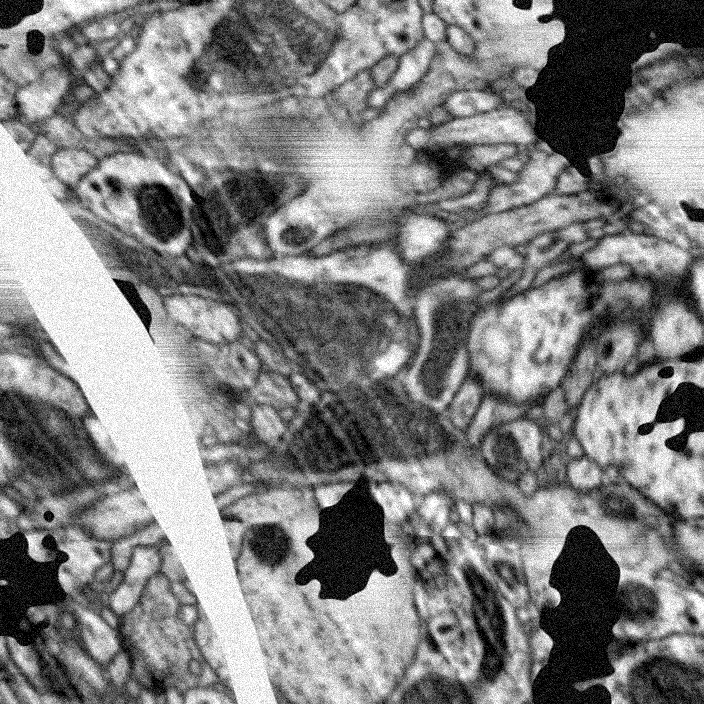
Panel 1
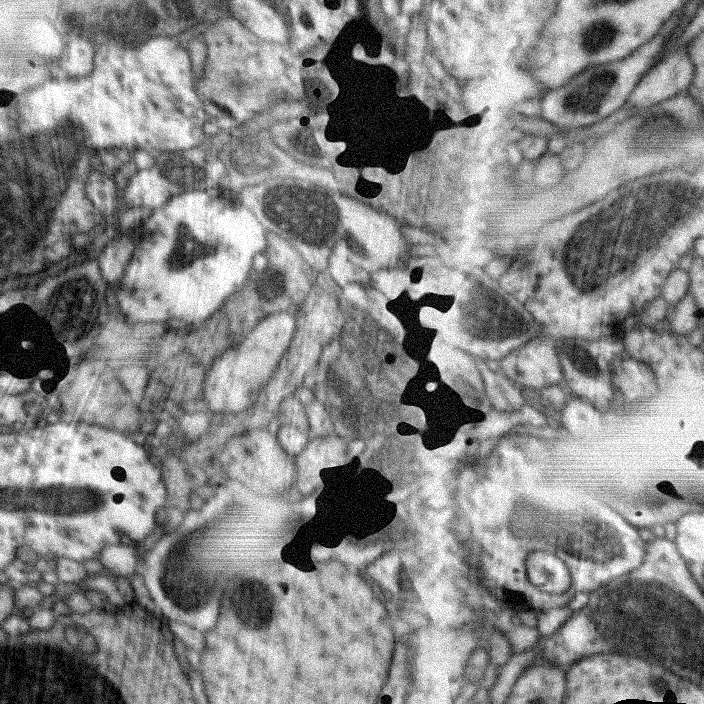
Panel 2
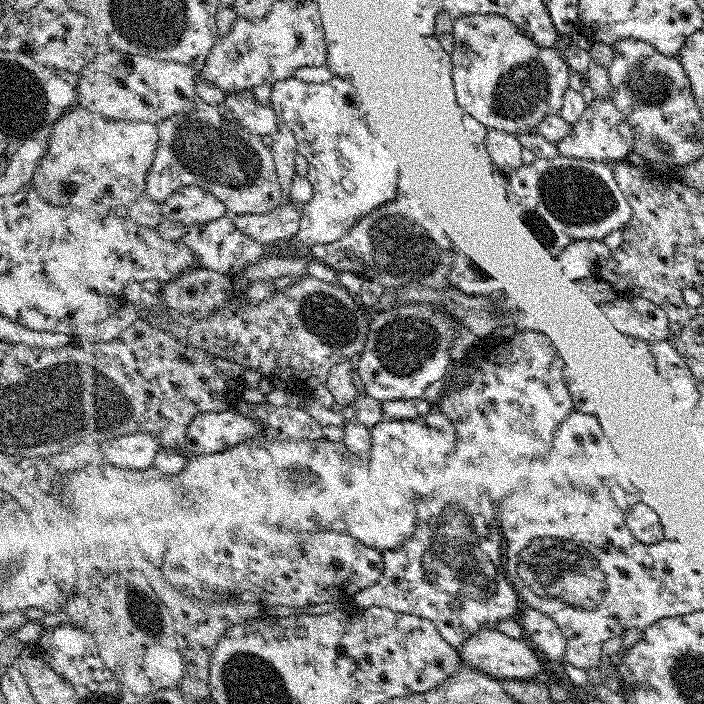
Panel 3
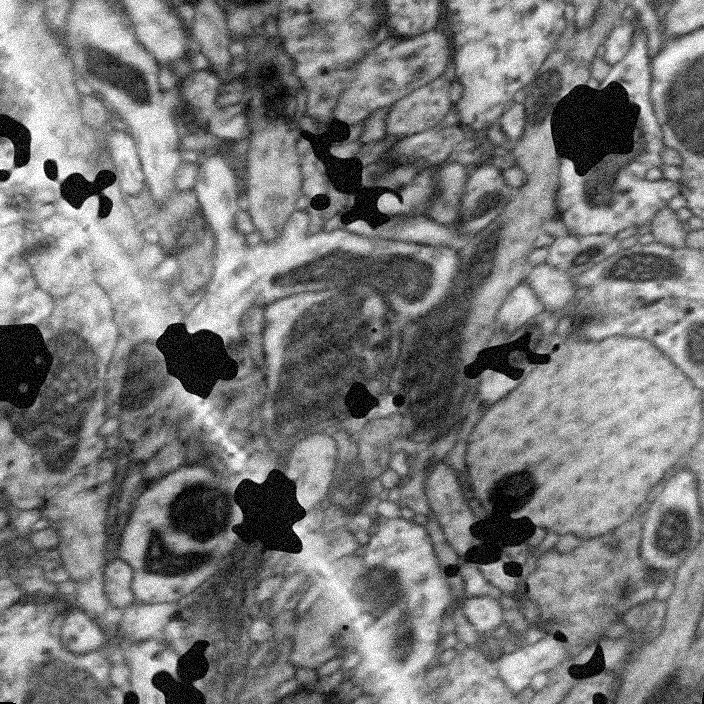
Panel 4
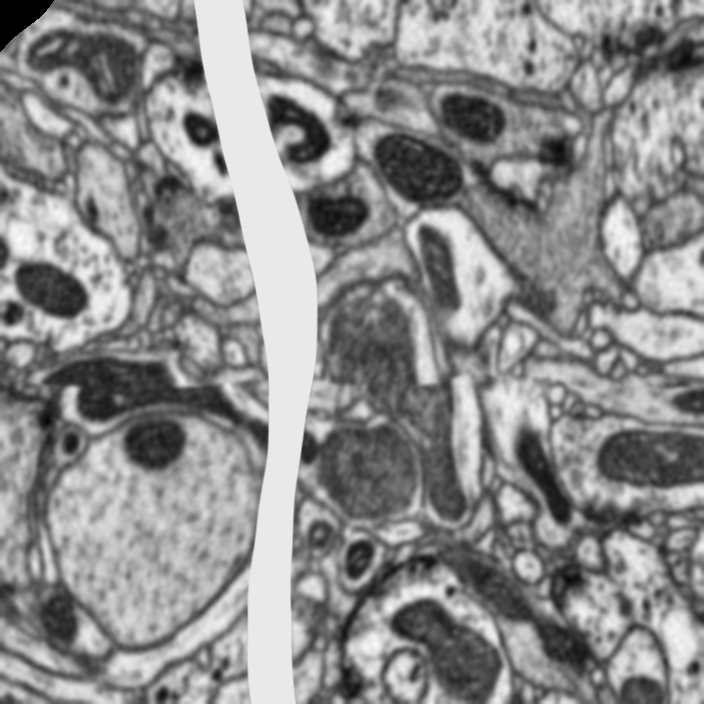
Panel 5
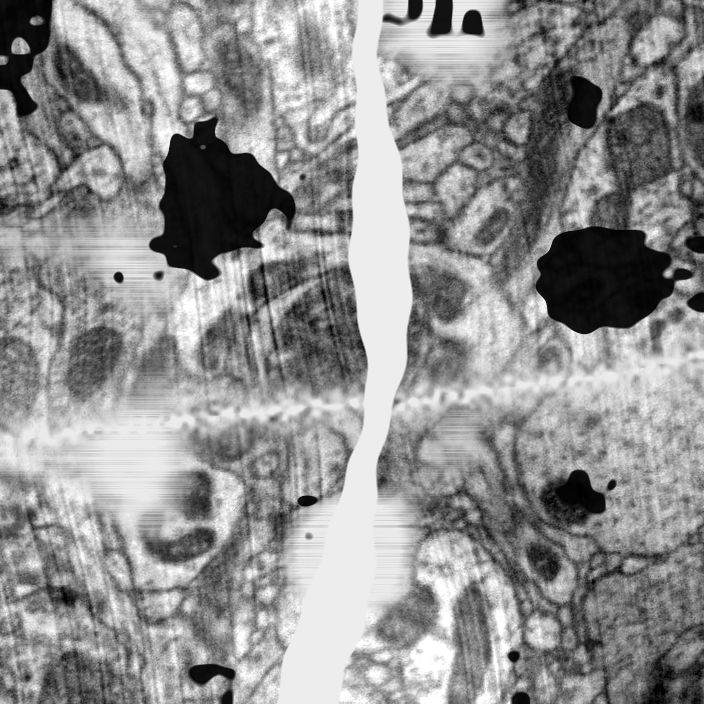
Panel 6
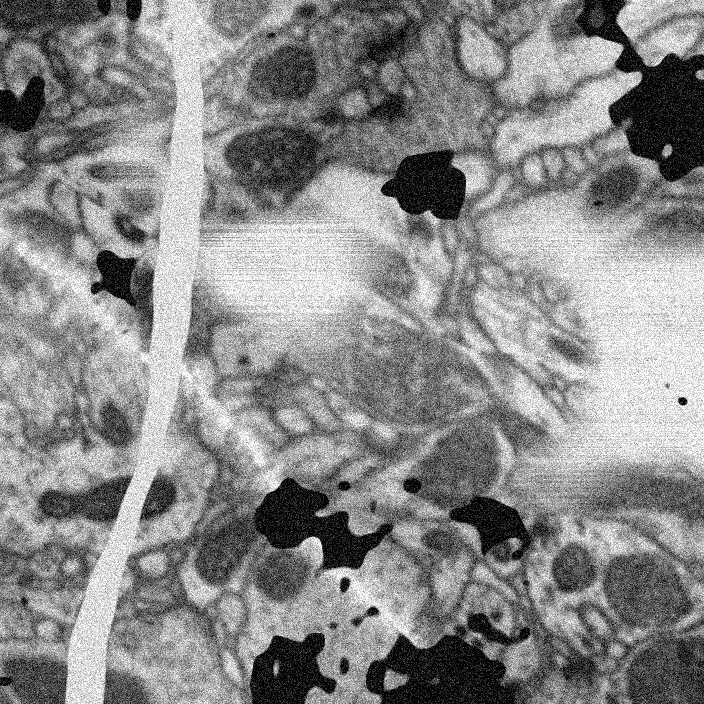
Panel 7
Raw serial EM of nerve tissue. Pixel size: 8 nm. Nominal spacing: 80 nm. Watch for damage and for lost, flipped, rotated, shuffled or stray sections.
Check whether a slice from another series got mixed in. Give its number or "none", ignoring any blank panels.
3

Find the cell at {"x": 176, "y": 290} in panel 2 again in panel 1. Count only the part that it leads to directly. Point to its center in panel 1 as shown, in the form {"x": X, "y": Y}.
{"x": 146, "y": 199}

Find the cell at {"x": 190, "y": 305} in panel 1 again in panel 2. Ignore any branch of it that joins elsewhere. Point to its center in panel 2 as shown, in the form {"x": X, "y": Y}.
{"x": 238, "y": 378}

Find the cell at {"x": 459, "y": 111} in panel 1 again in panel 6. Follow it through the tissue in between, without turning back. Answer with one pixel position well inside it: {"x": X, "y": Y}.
{"x": 100, "y": 169}

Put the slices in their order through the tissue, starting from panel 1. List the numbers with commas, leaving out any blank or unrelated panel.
1, 4, 6, 7, 5, 2

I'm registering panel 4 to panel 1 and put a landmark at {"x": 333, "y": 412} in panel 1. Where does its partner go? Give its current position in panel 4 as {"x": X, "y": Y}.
{"x": 407, "y": 387}

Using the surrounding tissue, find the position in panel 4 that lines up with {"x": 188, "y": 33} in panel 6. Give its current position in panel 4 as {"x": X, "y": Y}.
{"x": 209, "y": 18}

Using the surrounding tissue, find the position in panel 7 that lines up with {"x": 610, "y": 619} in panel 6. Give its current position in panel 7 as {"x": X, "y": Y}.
{"x": 171, "y": 639}

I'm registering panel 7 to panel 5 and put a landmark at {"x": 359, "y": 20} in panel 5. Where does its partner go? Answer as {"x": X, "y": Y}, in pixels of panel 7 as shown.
{"x": 115, "y": 77}

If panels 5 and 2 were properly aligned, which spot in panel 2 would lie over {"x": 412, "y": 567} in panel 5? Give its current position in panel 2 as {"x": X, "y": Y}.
{"x": 478, "y": 480}

